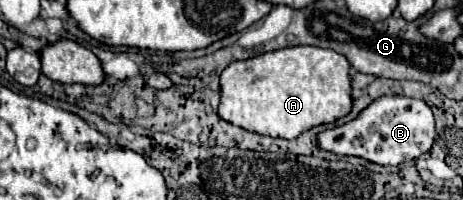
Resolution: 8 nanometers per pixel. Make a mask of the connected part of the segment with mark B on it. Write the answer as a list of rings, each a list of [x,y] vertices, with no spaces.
[[[399,95],[379,97],[371,105],[367,105],[353,121],[337,125],[333,129],[325,129],[317,135],[321,151],[363,157],[377,165],[401,165],[403,161],[417,159],[431,149],[433,139],[435,121],[429,105],[421,99],[409,99]]]

